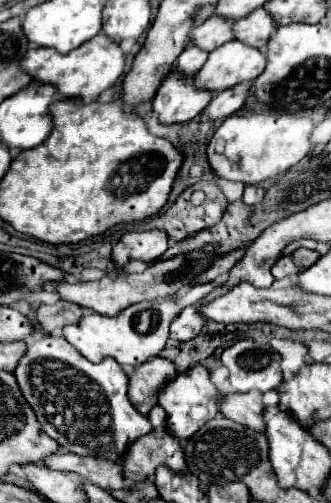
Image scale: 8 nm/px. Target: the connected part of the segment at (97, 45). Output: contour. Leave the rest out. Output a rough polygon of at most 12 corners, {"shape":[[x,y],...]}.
{"shape":[[101,32],[69,54],[29,48],[21,72],[65,100],[95,102],[125,54]]}

